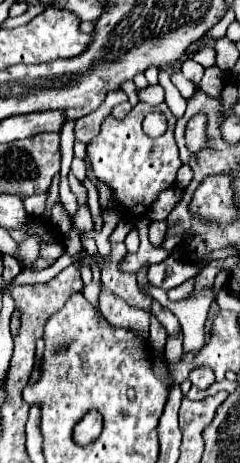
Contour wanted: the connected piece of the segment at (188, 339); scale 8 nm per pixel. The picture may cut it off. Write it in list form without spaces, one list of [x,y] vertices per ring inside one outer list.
[[[148,287],[148,293],[164,307],[170,307],[174,315],[180,319],[183,333],[183,351],[197,353],[204,345],[204,321],[210,309],[210,303],[214,299],[214,291],[206,289],[198,297],[186,299],[186,301],[170,301],[166,297],[164,289]]]

